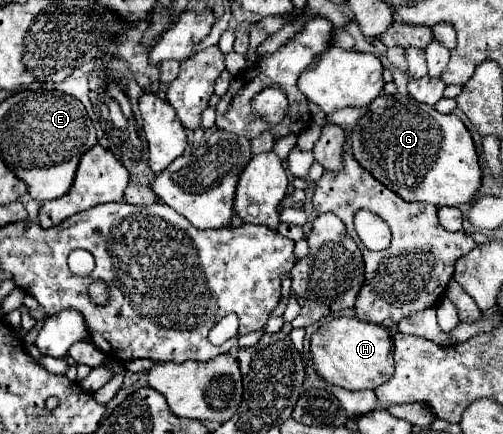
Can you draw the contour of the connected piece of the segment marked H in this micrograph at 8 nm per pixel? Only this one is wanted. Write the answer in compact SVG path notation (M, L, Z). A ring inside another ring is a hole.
M338 317L314 331L310 339L310 355L322 379L350 391L376 389L394 373L390 331L384 325L366 323L358 317Z

